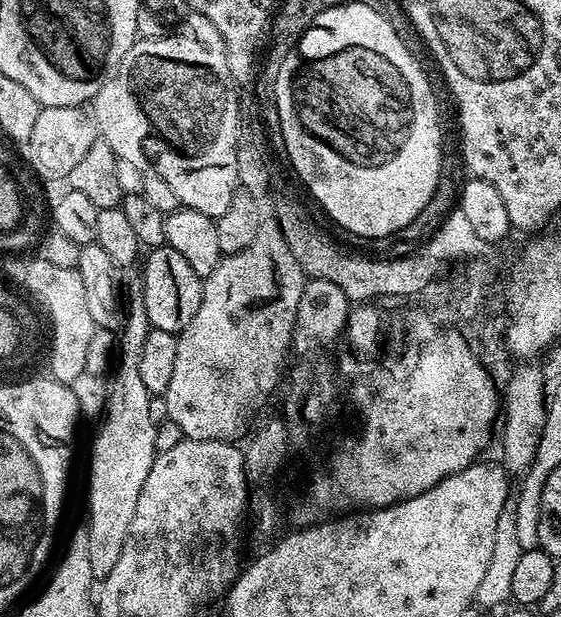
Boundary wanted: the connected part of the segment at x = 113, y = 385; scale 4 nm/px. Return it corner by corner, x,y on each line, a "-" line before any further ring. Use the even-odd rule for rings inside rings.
133,305
127,308
122,330
118,335
118,351
128,355
115,364
107,380
108,396
104,413
95,424
96,436
88,447
88,539
86,550
93,572
97,576
107,575
109,569
118,559
122,542
122,528
130,511
130,504
140,489
144,474
150,469
152,460
157,454
155,445
156,427
152,415
148,412
150,396
146,385
138,377
135,356
146,333
150,330
148,318
143,307

